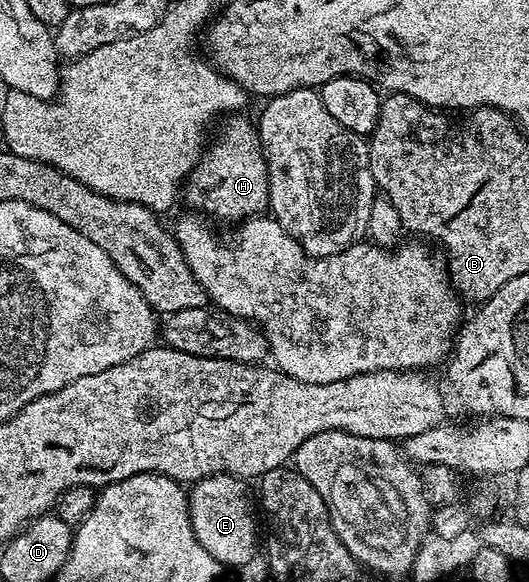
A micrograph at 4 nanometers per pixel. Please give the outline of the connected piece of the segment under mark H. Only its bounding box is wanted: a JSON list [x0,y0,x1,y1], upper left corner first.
[184,116,270,223]

